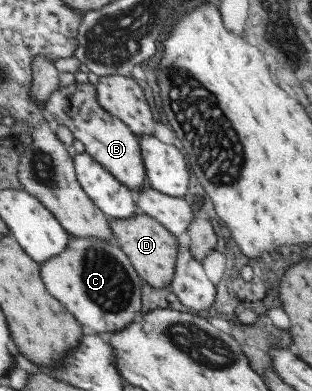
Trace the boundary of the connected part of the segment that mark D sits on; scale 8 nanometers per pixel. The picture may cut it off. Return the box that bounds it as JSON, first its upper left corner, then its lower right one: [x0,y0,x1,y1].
[108,213,178,289]

